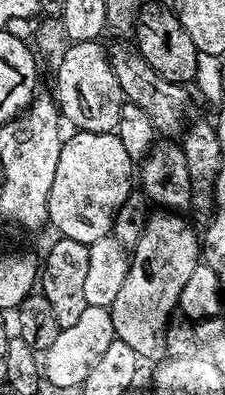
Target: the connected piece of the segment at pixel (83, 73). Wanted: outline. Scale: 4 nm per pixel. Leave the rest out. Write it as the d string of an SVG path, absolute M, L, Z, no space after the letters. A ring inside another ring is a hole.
M80 39L80 42L69 44L60 67L62 79L62 107L64 116L73 121L76 129L106 131L115 133L120 128L120 98L122 90L118 75L102 57L99 44L92 39Z

